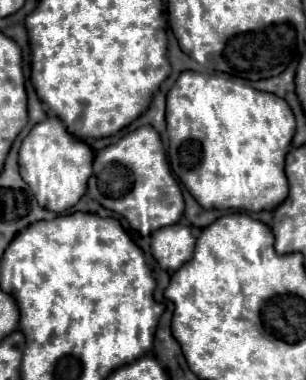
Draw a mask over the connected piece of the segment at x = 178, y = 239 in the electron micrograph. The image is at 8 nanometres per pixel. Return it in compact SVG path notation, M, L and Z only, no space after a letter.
M169 225L151 235L151 253L161 269L177 271L193 257L195 237L185 225Z

